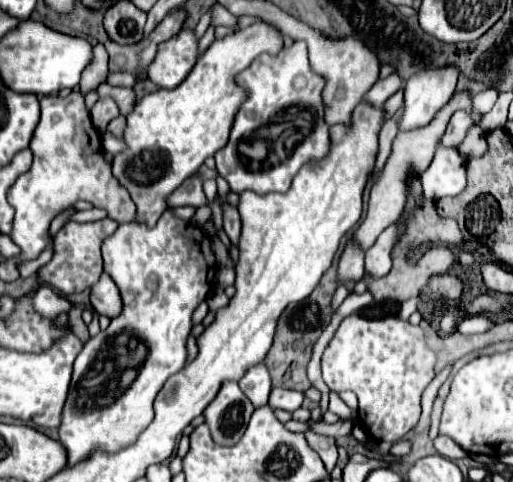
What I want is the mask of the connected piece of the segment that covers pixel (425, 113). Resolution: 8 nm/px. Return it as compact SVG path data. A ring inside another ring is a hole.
M457 68L423 70L405 84L403 114L399 118L399 132L427 126L431 118L451 100L457 84Z

